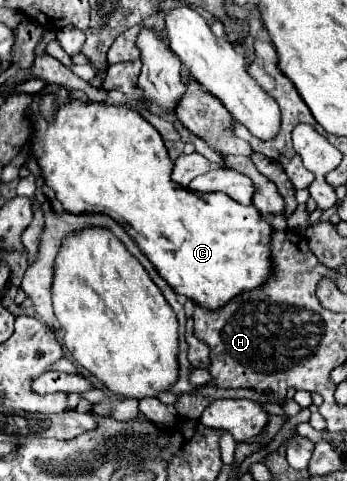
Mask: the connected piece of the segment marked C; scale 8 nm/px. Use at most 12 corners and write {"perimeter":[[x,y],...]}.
{"perimeter":[[33,96],[31,154],[67,212],[127,226],[215,310],[271,272],[271,224],[171,180],[129,106]]}

